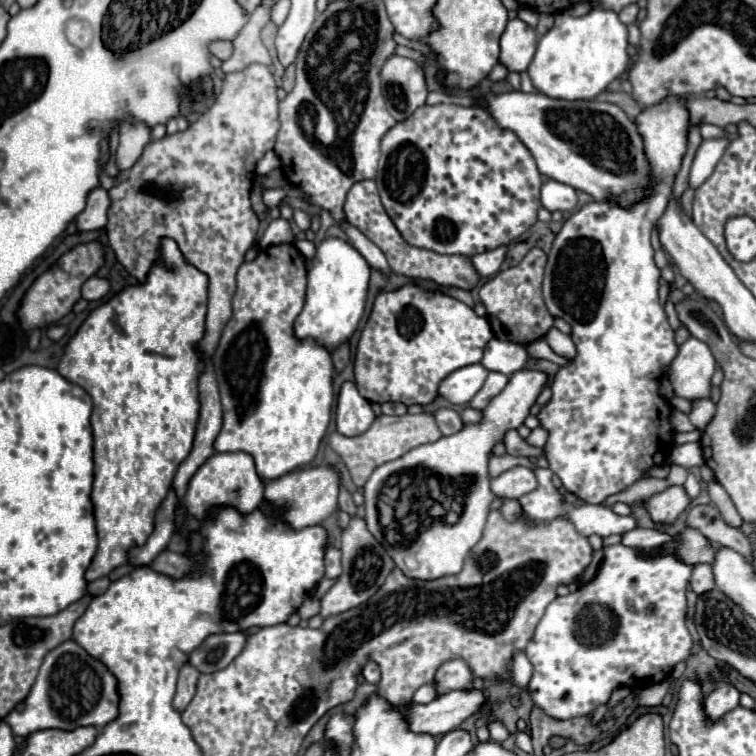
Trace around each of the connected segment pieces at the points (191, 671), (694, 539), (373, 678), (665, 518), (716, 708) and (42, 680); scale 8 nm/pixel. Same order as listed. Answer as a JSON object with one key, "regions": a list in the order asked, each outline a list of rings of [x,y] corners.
{"regions":[[[[186,662],[180,672],[178,672],[178,686],[176,686],[176,696],[174,696],[174,706],[182,712],[188,702],[192,700],[194,692],[196,692],[196,682],[198,682],[198,676],[200,672],[190,666],[190,662]]],[[[686,528],[682,534],[678,534],[676,542],[678,558],[682,558],[682,562],[690,562],[690,566],[714,562],[714,550],[718,550],[718,546],[712,540],[708,540],[700,530]]],[[[368,662],[368,664],[364,666],[362,674],[364,674],[364,680],[370,682],[370,684],[378,684],[378,682],[380,682],[380,670],[378,670],[378,666],[376,666],[374,662]]],[[[672,486],[660,494],[654,494],[648,498],[648,512],[654,524],[672,524],[690,504],[690,498],[686,496],[686,490],[682,486]]],[[[720,682],[716,690],[710,692],[710,696],[704,700],[706,720],[716,722],[726,712],[734,710],[738,706],[738,698],[740,698],[740,692],[734,686],[730,686],[728,682]]],[[[66,640],[50,650],[40,666],[36,682],[24,700],[26,708],[20,714],[8,714],[4,720],[10,724],[16,736],[30,736],[38,730],[76,730],[82,726],[102,728],[118,716],[118,692],[116,678],[108,668],[84,652],[74,640]]]]}

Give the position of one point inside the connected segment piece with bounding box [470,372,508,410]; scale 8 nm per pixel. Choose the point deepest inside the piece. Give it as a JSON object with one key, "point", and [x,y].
{"point":[495,383]}

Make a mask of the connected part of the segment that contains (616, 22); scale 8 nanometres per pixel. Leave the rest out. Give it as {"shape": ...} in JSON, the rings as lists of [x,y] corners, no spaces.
{"shape":[[[594,8],[580,18],[560,12],[554,24],[540,38],[528,66],[528,75],[538,92],[560,100],[592,100],[628,70],[628,26],[616,12]]]}

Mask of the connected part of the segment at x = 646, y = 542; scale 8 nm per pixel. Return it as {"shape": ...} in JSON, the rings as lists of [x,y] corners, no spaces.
{"shape":[[[634,528],[630,532],[626,532],[622,536],[622,544],[624,546],[634,546],[634,548],[654,548],[654,546],[662,546],[664,542],[670,542],[672,536],[666,534],[660,528]]]}

